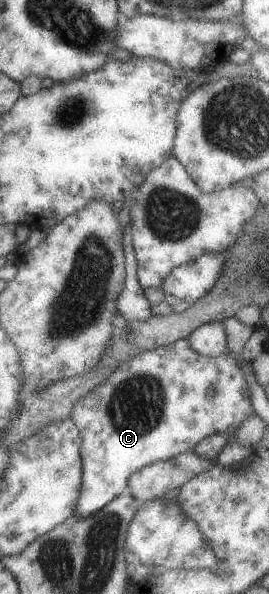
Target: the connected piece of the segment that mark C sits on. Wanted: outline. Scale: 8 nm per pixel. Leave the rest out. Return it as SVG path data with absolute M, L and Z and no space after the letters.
M186 338L138 352L119 364L98 386L70 407L68 420L79 433L81 484L69 518L76 521L100 511L110 500L126 492L128 478L145 465L192 449L200 440L215 433L223 433L230 439L242 420L253 414L248 396L248 384L236 359L226 352L216 356L196 354Z

